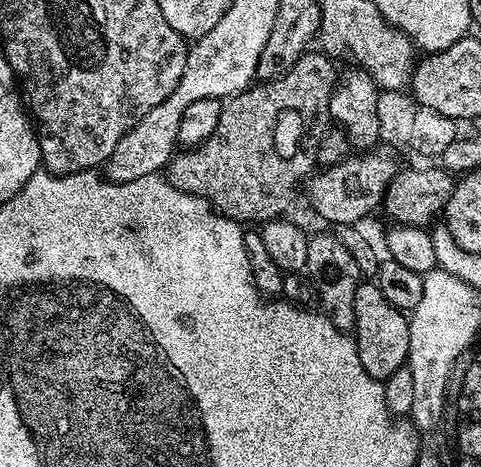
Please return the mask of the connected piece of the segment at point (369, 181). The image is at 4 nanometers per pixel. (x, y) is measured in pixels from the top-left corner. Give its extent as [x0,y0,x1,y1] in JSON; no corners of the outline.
[305,149,401,225]

